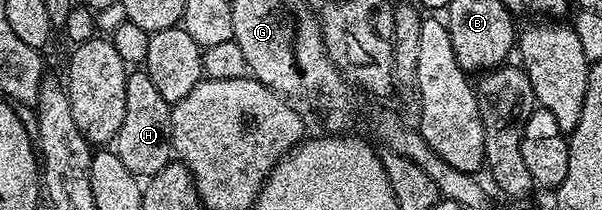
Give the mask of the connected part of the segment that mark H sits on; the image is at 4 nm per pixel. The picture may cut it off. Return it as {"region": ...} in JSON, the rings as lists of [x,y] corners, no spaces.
{"region":[[[134,70],[127,75],[124,86],[124,122],[118,135],[112,141],[112,150],[139,178],[160,174],[164,166],[172,163],[174,143],[172,142],[172,105],[160,95],[160,90],[148,78],[145,70]]]}

